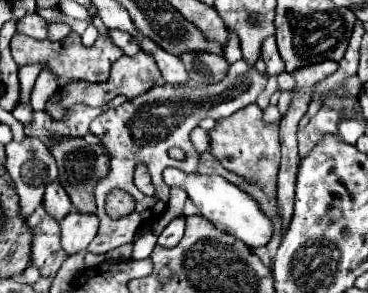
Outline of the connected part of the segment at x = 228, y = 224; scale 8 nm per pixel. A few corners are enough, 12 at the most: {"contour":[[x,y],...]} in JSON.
{"contour":[[163,171],[203,217],[249,247],[267,245],[271,221],[219,175]]}

